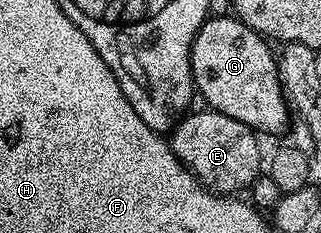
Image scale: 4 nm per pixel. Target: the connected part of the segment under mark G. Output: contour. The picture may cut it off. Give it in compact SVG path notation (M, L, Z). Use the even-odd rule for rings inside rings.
M236 16L214 17L207 17L190 49L195 91L209 109L240 120L259 135L280 133L289 124L292 110L282 90L278 59L275 51L270 51L271 43Z

